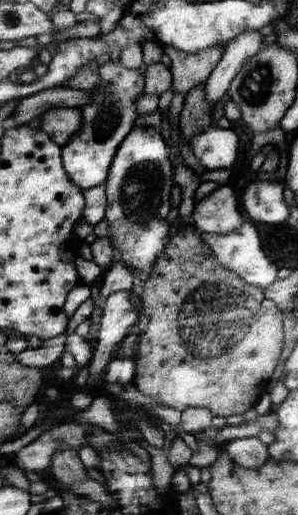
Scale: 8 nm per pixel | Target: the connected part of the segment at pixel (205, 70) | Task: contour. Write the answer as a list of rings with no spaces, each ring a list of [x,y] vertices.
[[[218,44],[214,48],[191,54],[170,46],[163,46],[164,54],[171,60],[170,72],[175,95],[185,96],[195,85],[205,83],[221,61],[223,49],[224,46]]]

